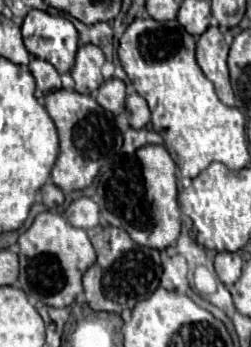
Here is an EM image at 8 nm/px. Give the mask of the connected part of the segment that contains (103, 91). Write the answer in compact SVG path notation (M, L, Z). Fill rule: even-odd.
M110 79L106 81L96 95L96 101L106 107L106 111L118 115L126 107L126 85L120 79Z

